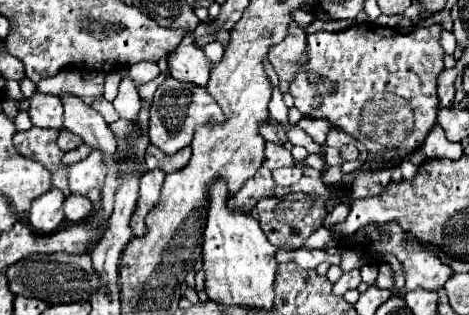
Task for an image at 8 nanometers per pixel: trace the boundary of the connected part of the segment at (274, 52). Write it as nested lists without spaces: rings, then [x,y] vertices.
[[[293,21],[287,27],[287,37],[269,49],[267,57],[279,75],[283,93],[289,89],[291,75],[295,75],[295,59],[299,59],[299,55],[303,55],[305,43],[307,43],[305,29]]]

